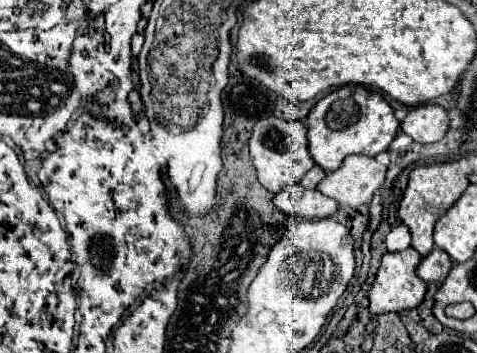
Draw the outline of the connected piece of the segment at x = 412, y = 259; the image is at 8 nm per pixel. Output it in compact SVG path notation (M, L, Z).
M407 248L403 252L387 252L381 260L381 268L375 276L375 284L369 292L369 310L371 314L387 314L417 308L427 294L427 284L417 276L417 266L421 264L421 254L415 248Z

